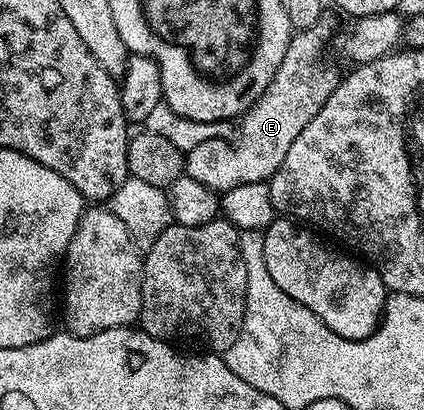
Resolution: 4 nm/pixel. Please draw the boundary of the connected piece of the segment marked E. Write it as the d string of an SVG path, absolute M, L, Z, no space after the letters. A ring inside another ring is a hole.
M320 20L317 25L308 30L298 31L292 37L289 48L285 52L285 60L281 60L281 68L277 68L269 88L265 88L265 92L248 108L247 113L242 115L238 123L240 126L237 126L239 139L236 140L235 146L230 146L227 138L214 138L205 140L205 144L197 144L197 148L186 151L185 174L214 192L226 192L241 184L270 180L277 172L277 168L281 168L281 160L285 160L285 155L289 152L289 144L293 144L293 140L301 136L305 124L309 124L309 120L313 120L313 116L321 112L325 100L329 100L329 96L333 96L333 92L339 87L340 71L335 71L323 59L323 49L326 48L330 38L331 26L327 20Z

